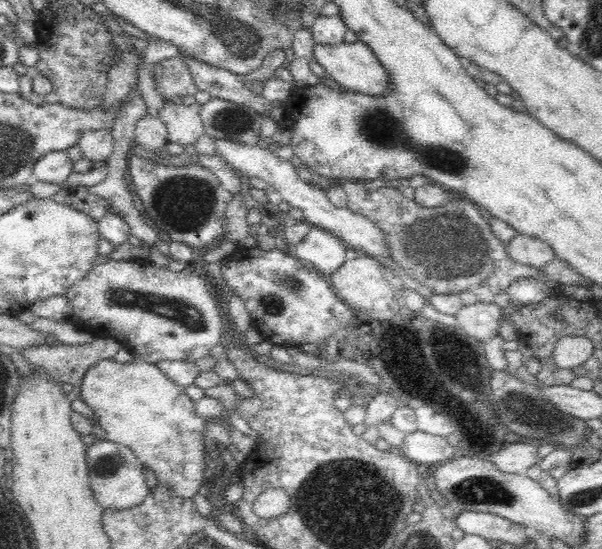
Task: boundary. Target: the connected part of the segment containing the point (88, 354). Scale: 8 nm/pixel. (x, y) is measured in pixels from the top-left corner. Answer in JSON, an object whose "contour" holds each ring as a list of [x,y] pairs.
{"contour":[[[108,337],[95,338],[91,343],[83,345],[41,344],[26,347],[19,351],[29,363],[42,367],[50,375],[51,379],[58,381],[58,383],[74,385],[72,392],[66,394],[69,401],[73,402],[76,398],[80,397],[81,382],[85,372],[98,361],[103,361],[105,358],[113,359],[116,351],[119,351],[119,348],[123,347],[124,346],[113,337]]]}

